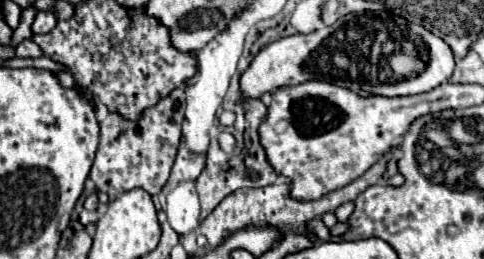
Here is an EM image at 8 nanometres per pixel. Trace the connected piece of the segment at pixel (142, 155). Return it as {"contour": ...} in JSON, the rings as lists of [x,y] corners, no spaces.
{"contour":[[[177,88],[171,96],[163,98],[155,108],[147,108],[139,122],[119,120],[119,116],[107,116],[101,122],[101,138],[97,156],[91,168],[91,180],[97,190],[109,196],[123,194],[133,188],[143,188],[151,196],[159,194],[165,186],[171,166],[181,142],[181,124],[185,120],[185,90]]]}

